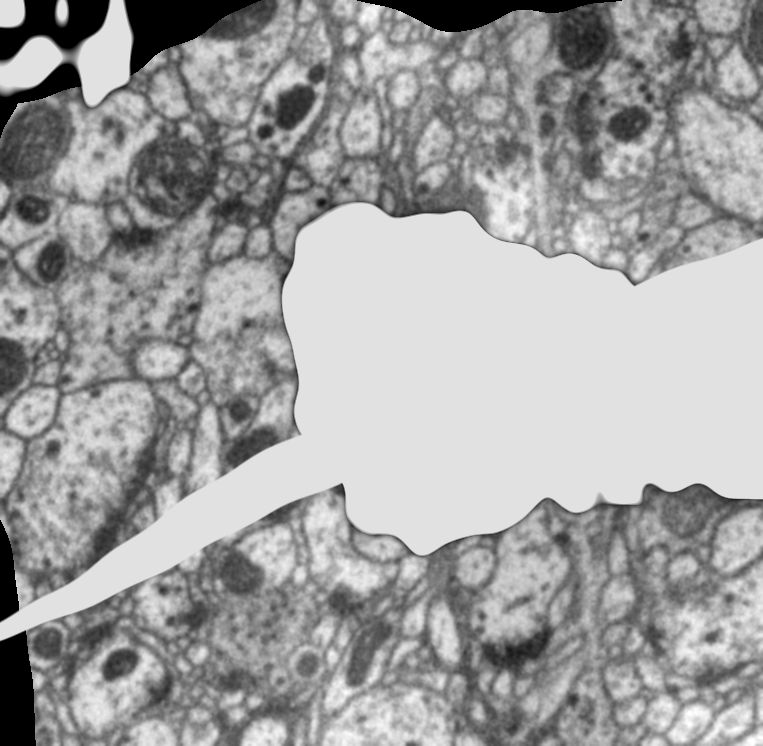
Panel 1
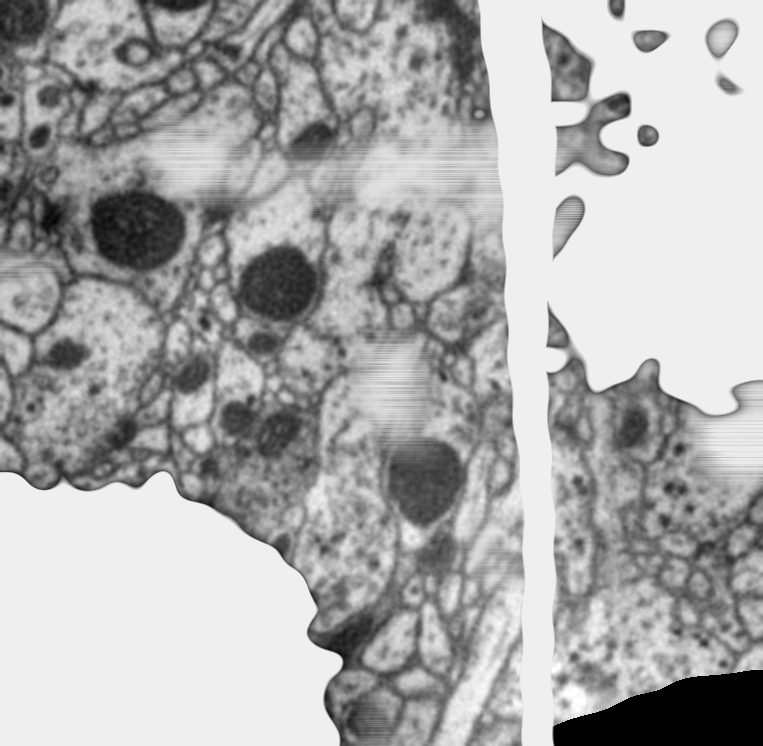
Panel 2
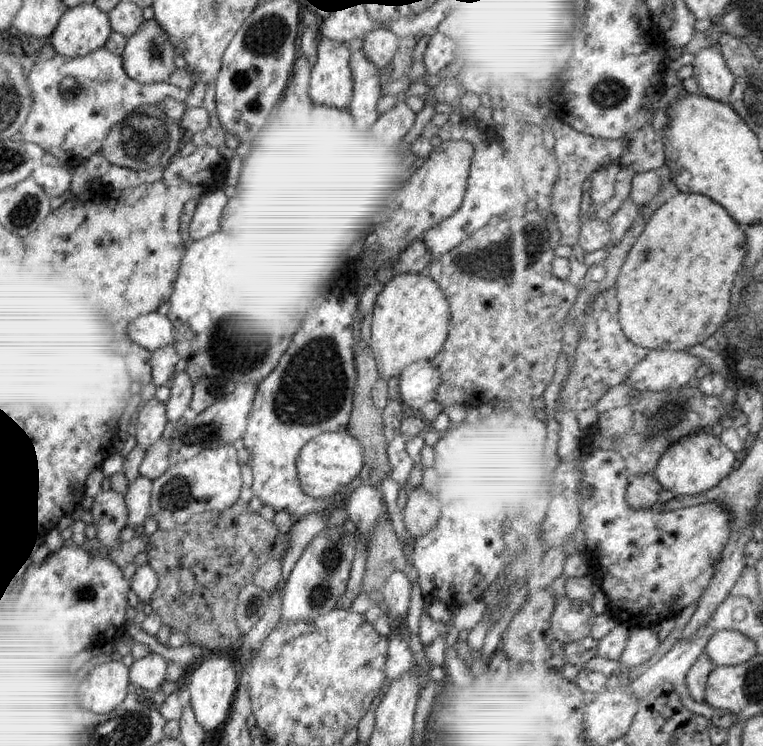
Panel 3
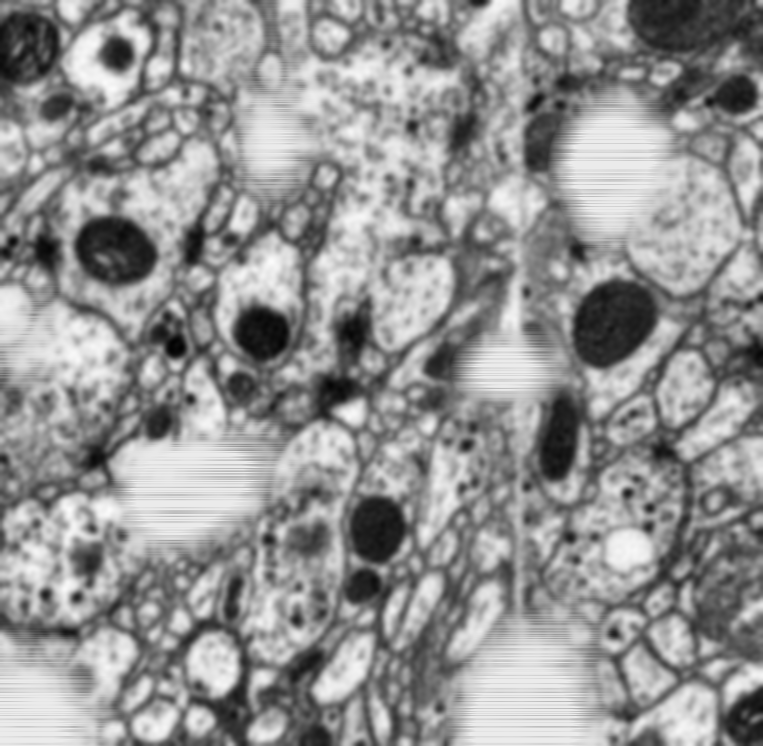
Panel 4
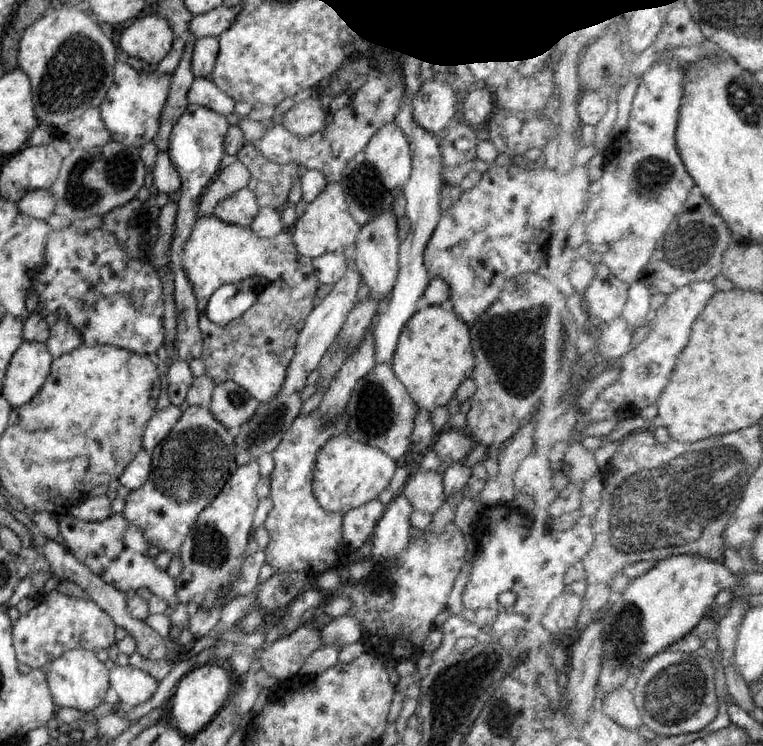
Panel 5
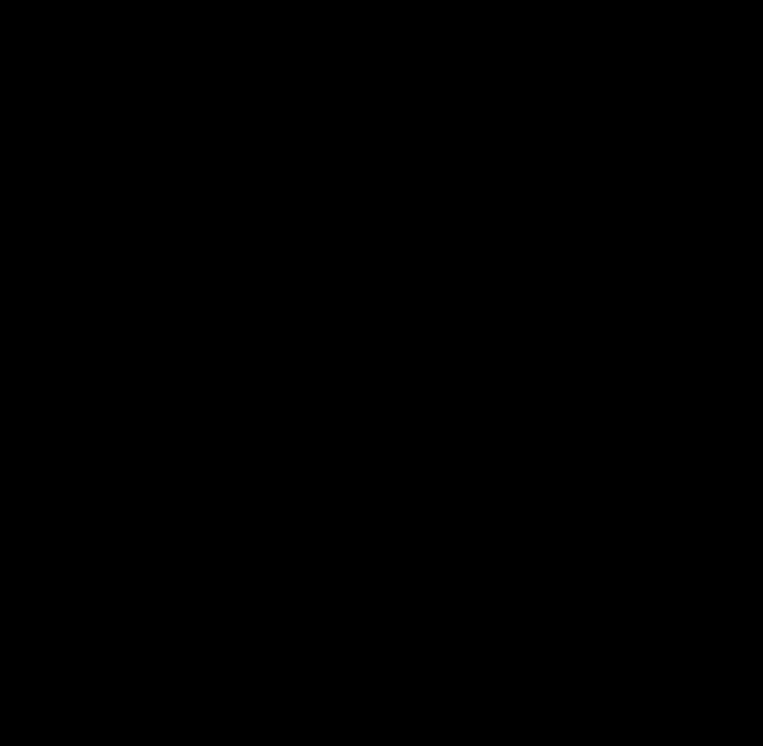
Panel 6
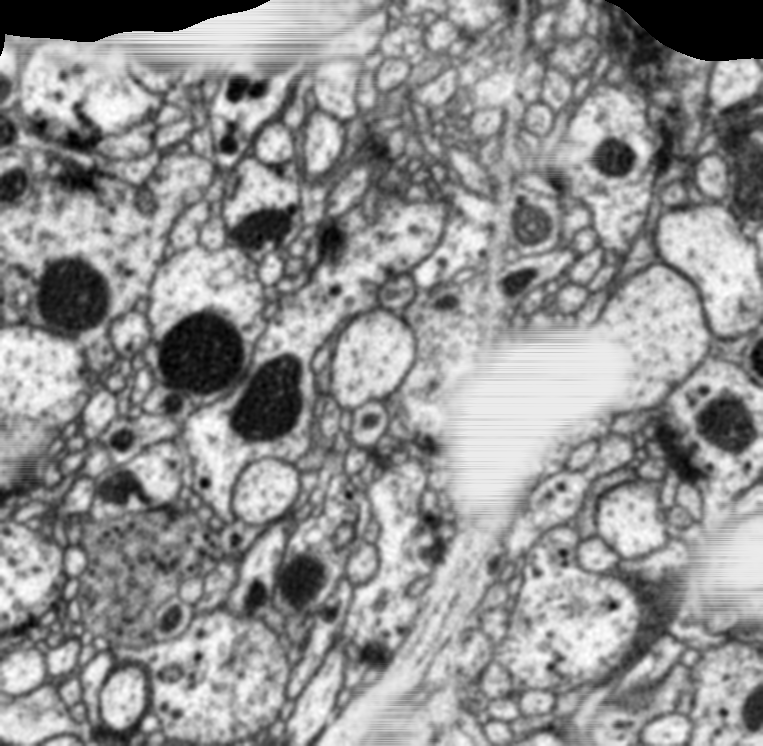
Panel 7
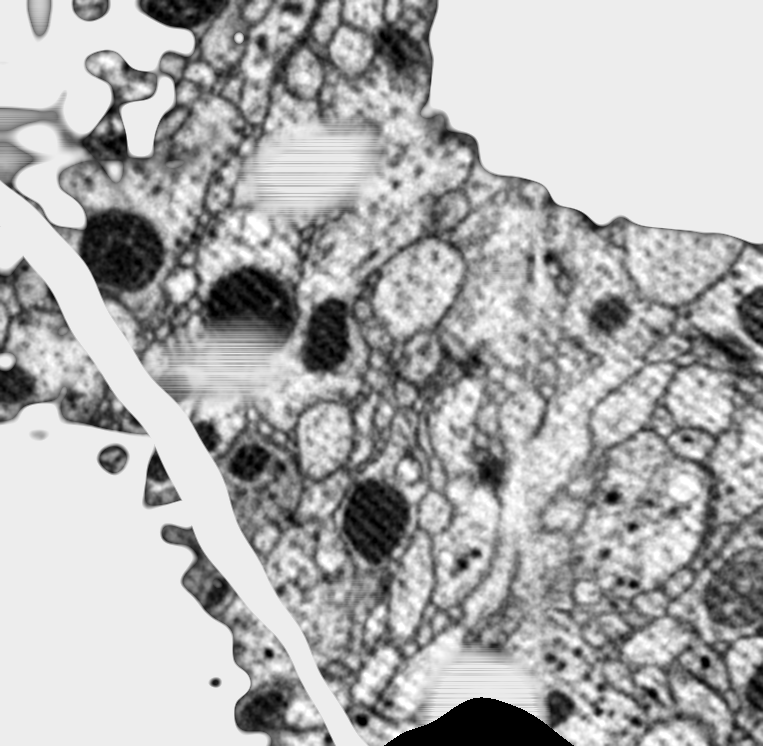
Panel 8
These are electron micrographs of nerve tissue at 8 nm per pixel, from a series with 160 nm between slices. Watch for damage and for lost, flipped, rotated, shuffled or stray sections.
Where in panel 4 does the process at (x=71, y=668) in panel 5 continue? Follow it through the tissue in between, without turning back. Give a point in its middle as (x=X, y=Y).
(x=95, y=675)

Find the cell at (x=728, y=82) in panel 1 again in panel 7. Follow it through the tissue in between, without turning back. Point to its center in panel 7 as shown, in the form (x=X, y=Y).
(x=711, y=175)

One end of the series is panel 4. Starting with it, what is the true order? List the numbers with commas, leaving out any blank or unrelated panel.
4, 2, 8, 7, 3, 1, 5

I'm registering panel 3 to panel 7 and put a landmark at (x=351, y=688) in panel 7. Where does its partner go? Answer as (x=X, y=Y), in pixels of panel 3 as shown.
(x=439, y=655)

